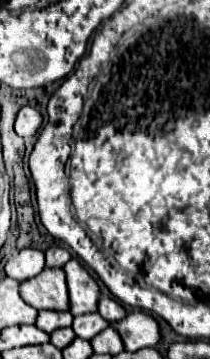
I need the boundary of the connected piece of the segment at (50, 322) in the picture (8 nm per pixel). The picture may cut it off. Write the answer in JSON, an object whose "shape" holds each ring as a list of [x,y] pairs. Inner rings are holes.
{"shape":[[[41,311],[39,317],[37,317],[37,327],[45,333],[53,333],[57,329],[63,329],[63,327],[71,327],[73,323],[73,315],[71,313],[57,313],[57,311]]]}

